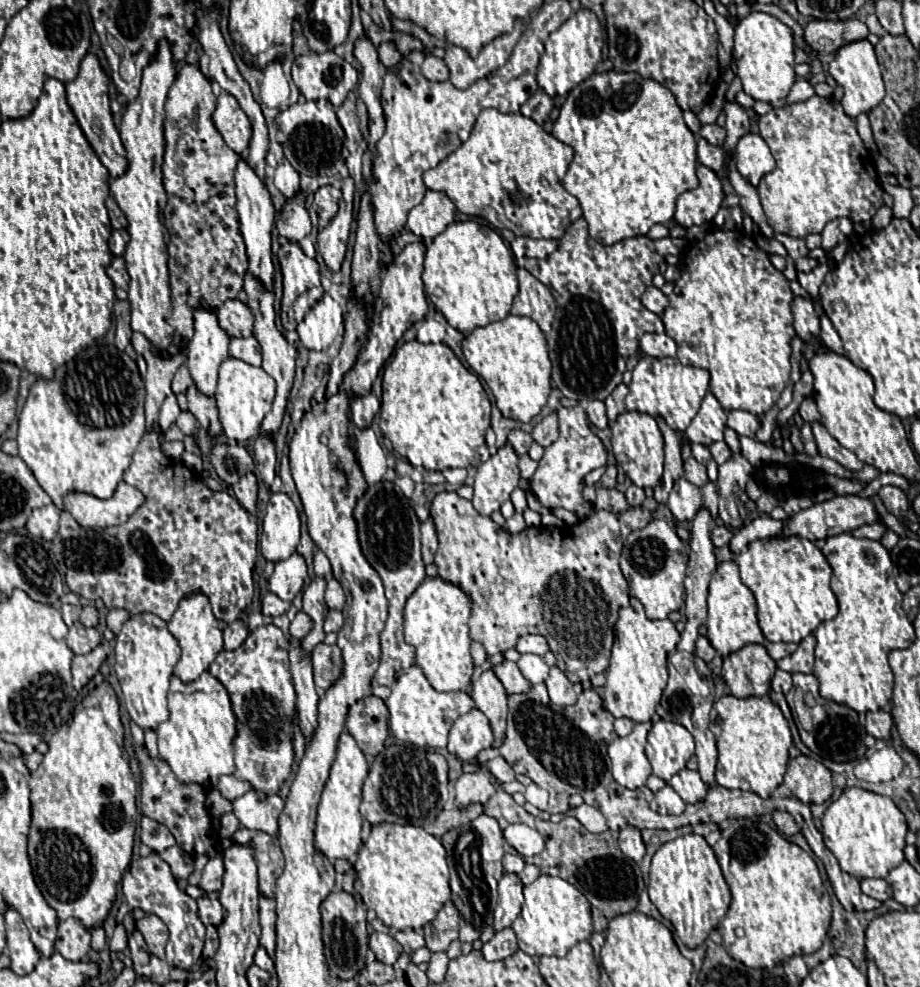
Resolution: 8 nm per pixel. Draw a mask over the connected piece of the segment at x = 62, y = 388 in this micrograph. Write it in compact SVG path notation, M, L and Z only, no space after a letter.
M96 340L76 358L56 368L52 380L38 378L30 386L30 394L18 416L18 450L20 458L28 464L38 484L58 508L62 508L62 500L70 490L94 494L96 498L110 498L114 494L124 470L132 462L132 454L142 434L146 432L144 396L144 380L136 362L106 340Z

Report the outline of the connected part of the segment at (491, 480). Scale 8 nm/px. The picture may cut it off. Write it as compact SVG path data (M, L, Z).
M506 442L494 456L478 466L472 498L474 508L486 516L490 516L494 510L500 510L500 506L510 500L518 480L518 454Z

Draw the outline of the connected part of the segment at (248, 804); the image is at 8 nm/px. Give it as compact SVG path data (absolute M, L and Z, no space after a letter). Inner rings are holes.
M246 792L244 796L236 798L232 804L234 804L234 814L244 828L262 830L268 832L270 836L278 834L278 816L284 810L284 800L278 794L262 798L262 794Z

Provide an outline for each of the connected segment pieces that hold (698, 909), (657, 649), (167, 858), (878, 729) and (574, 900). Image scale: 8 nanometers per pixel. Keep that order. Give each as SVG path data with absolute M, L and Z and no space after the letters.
M698 834L678 836L656 850L650 866L648 894L688 948L700 946L708 938L708 932L718 928L730 906L730 888L722 876L716 854Z
M630 598L630 606L622 608L616 620L616 638L614 638L610 666L606 670L606 684L604 684L606 710L612 712L616 718L650 722L668 680L666 656L676 648L678 642L680 642L680 632L676 630L674 622L670 622L668 618L666 620L646 618L640 600Z
M170 846L166 848L164 852L158 854L164 862L168 862L174 878L180 882L180 884L186 884L188 876L192 874L192 868L194 868L194 858L190 858L190 854L186 854L182 848L178 846Z
M878 710L866 714L866 732L872 734L874 738L888 738L890 728L892 728L892 716L888 712Z
M540 876L532 884L524 886L524 906L512 928L518 938L518 946L530 956L566 956L568 950L588 940L594 932L590 902L586 896L570 882L554 876Z

